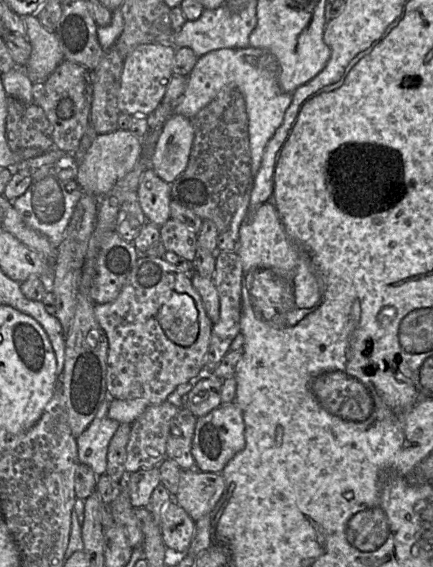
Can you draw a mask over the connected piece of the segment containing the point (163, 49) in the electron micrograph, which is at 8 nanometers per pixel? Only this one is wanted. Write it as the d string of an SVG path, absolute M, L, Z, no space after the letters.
M151 43L137 46L124 59L121 85L118 92L120 113L131 116L149 115L161 103L173 76L176 48L171 44Z

